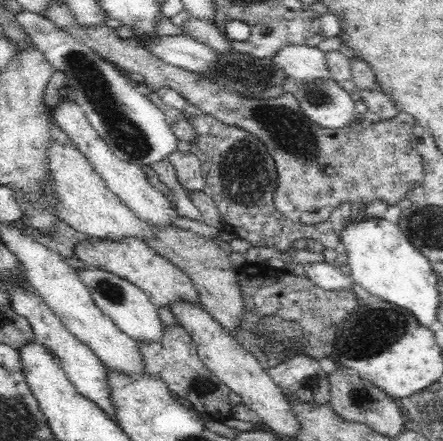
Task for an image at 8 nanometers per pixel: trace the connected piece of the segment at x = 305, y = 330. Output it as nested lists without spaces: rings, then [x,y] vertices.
[[[264,263],[245,264],[238,271],[245,314],[234,332],[235,339],[266,369],[274,368],[296,355],[320,360],[332,355],[332,346],[348,315],[360,304],[353,291],[327,290],[291,269],[277,271]]]

